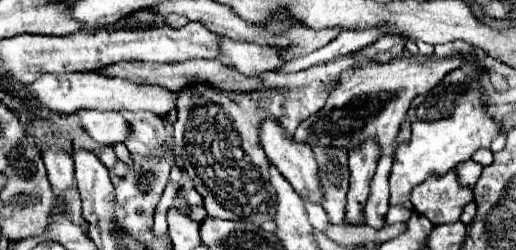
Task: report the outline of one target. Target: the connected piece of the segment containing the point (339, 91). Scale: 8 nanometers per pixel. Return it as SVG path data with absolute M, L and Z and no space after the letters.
M407 51L401 57L395 57L389 63L371 63L365 69L349 69L341 75L341 85L333 89L327 97L327 103L321 111L305 119L297 131L295 141L309 143L311 147L339 147L339 149L351 149L357 147L361 141L373 137L379 145L379 161L377 171L371 181L371 195L365 207L365 223L381 229L385 225L385 213L389 209L389 171L393 161L393 143L397 139L399 127L405 119L405 113L411 105L411 101L417 95L429 93L447 73L459 69L463 65L461 57L451 59L437 59L435 63L415 63L415 59L407 59Z

